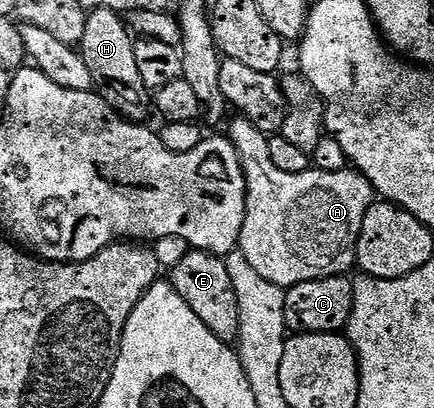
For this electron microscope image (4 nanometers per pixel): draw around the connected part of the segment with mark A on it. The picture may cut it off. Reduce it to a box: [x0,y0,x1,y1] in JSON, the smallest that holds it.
[228,118,376,289]

